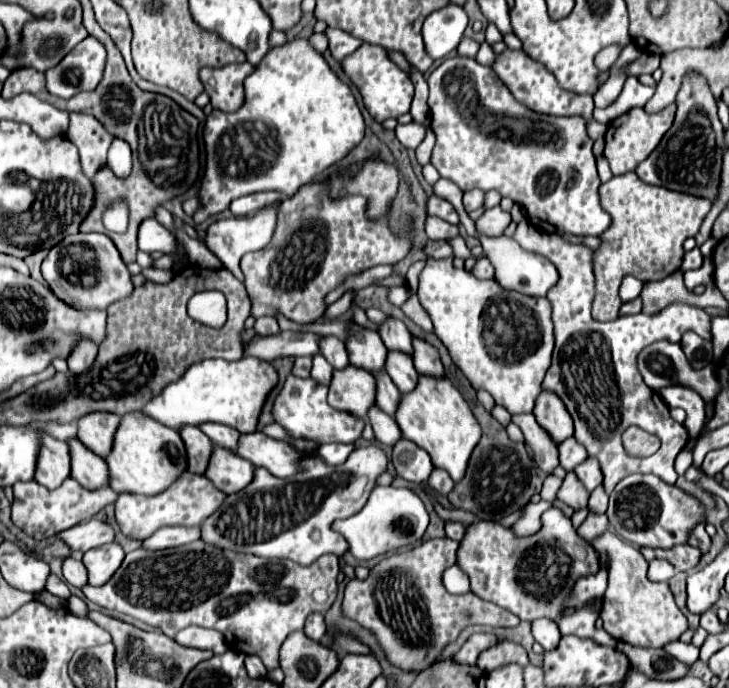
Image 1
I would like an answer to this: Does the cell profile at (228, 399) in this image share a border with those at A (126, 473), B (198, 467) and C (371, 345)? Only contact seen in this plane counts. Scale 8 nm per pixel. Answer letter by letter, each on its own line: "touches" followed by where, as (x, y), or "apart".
A: touches (158, 422)
B: touches (188, 425)
C: apart

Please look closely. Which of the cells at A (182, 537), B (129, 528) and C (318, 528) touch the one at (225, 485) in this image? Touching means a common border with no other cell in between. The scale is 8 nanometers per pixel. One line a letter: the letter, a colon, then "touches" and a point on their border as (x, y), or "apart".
A: apart
B: touches (214, 485)
C: touches (245, 486)

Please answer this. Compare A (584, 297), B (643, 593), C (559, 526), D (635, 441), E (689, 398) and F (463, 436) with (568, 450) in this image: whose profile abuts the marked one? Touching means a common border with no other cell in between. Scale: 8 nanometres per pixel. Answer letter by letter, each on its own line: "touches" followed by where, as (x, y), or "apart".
A: touches (581, 444)
B: apart
C: apart
D: apart
E: apart
F: apart

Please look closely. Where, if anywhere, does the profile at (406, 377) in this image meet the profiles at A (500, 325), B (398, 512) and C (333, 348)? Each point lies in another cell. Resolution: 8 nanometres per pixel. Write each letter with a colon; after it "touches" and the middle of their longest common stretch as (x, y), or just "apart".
A: apart
B: apart
C: apart

